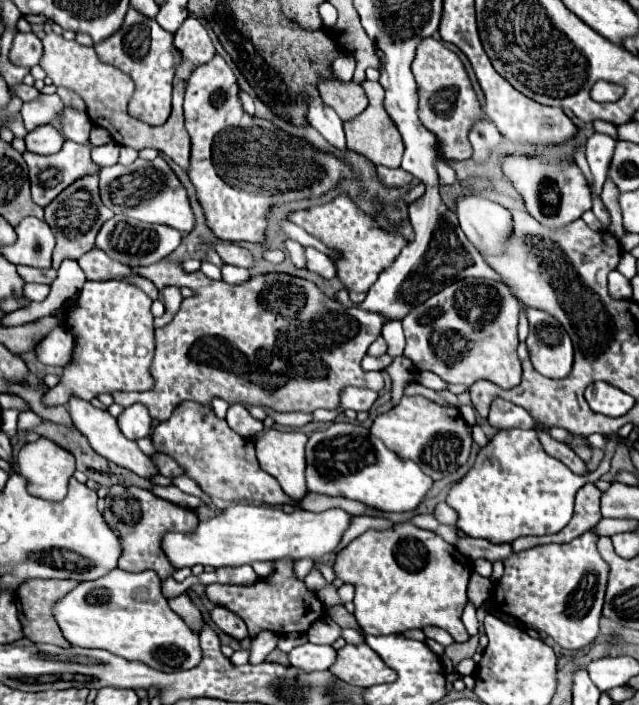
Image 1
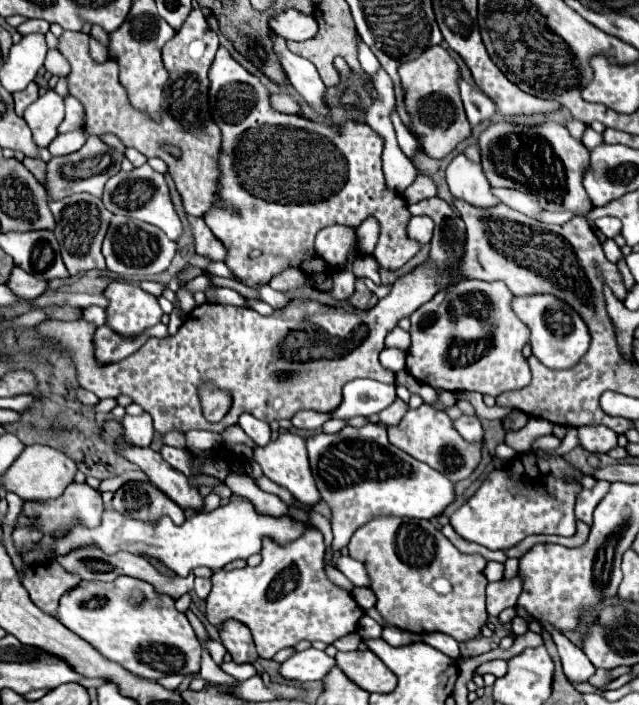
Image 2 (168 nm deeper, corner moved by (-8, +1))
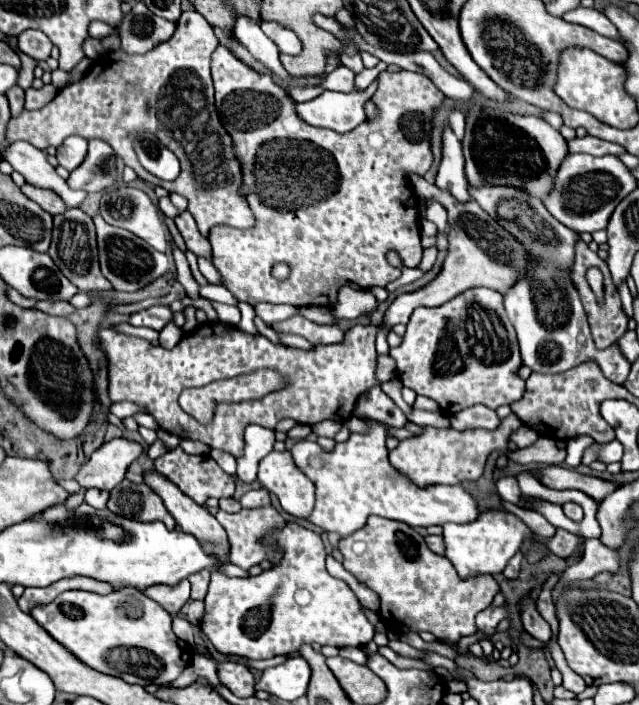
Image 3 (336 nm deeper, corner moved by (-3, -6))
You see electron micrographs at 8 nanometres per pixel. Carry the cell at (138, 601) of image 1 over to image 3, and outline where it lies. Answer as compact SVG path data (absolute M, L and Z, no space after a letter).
M124 587L108 595L66 591L52 603L34 607L32 617L82 663L128 683L166 685L180 677L192 659L190 647L172 631L170 613L134 587Z

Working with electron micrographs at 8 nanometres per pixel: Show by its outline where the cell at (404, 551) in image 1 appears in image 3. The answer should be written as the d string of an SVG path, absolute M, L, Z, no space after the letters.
M372 515L362 529L340 539L338 549L344 555L344 569L380 597L378 617L396 635L428 631L438 641L456 643L478 631L474 617L492 603L498 591L492 575L462 579L444 555L434 553L424 537L402 521Z

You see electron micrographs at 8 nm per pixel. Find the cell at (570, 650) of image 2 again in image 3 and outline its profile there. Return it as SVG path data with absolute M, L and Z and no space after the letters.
M524 601L524 609L520 613L522 617L522 623L524 623L524 629L534 637L534 639L540 639L542 643L548 643L552 639L552 629L550 625L542 619L542 615L538 613L536 605L532 601Z

